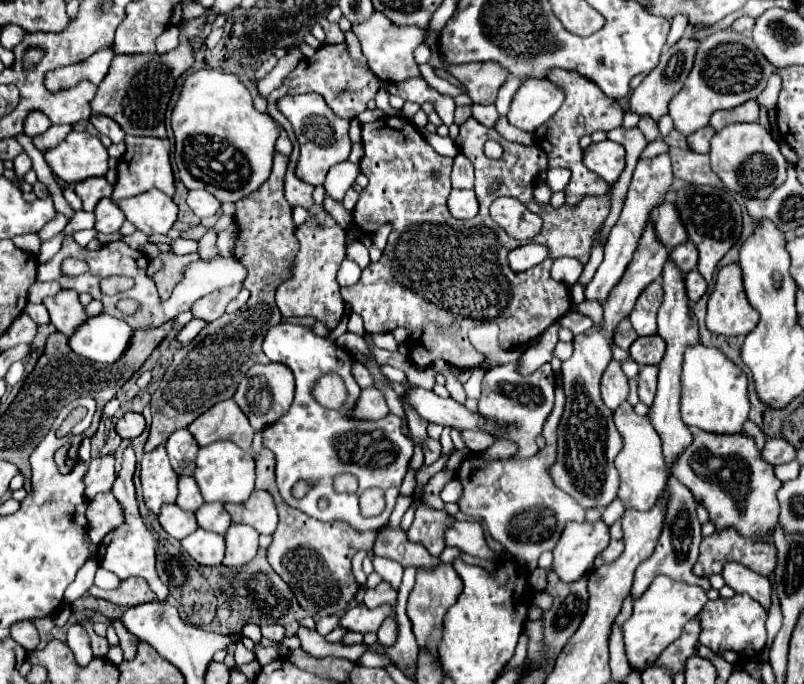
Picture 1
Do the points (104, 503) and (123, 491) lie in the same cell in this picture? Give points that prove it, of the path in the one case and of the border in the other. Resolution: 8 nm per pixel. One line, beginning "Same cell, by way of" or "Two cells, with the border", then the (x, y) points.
Two cells, with the border (97, 545), (100, 545), (100, 542), (106, 537), (108, 532), (115, 530), (119, 525), (123, 525), (123, 510), (118, 502), (116, 502), (111, 491)

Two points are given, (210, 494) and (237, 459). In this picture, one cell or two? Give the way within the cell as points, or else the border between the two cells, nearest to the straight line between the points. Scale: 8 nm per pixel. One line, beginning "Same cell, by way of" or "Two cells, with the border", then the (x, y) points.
Same cell, by way of (236, 486)

